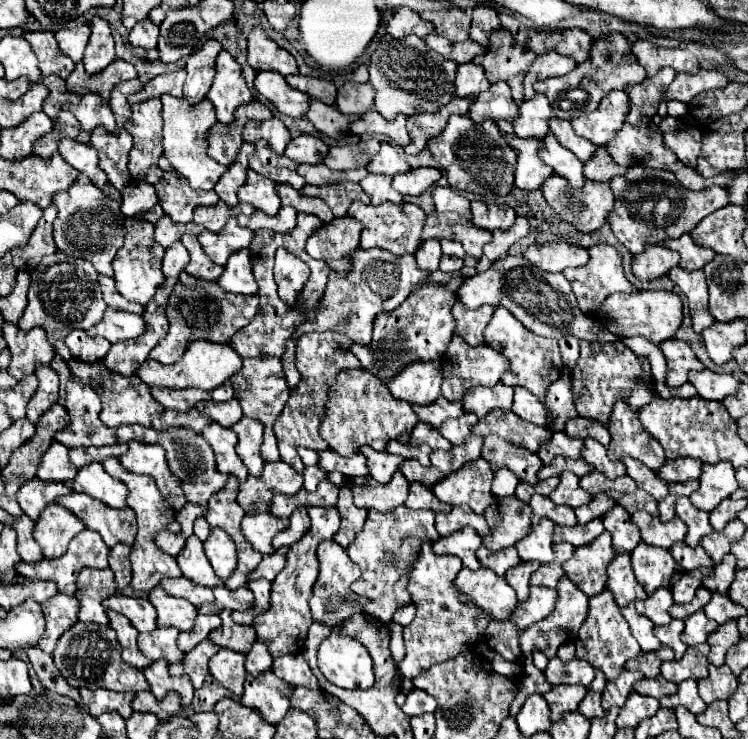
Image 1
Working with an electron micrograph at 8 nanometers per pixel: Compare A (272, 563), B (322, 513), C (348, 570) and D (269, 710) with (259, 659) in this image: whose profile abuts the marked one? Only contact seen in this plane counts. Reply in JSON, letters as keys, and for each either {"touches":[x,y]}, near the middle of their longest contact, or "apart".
{"A":"apart","B":{"touches":[267,647]},"C":"apart","D":{"touches":[258,674]}}

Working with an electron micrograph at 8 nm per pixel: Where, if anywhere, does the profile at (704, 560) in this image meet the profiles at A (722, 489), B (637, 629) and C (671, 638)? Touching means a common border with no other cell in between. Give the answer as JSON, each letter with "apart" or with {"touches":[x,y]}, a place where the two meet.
{"A":"apart","B":"apart","C":"apart"}

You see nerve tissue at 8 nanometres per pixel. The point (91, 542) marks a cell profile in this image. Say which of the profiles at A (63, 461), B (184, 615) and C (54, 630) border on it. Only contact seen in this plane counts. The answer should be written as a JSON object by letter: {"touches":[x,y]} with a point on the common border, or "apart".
{"A":"apart","B":"apart","C":{"touches":[66,594]}}

